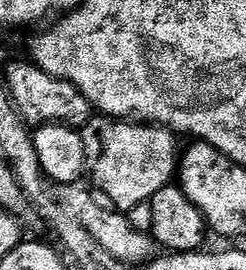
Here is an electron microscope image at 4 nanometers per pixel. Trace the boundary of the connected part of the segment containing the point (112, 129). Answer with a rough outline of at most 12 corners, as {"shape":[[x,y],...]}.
{"shape":[[102,116],[84,127],[86,170],[119,212],[175,181],[162,124]]}

